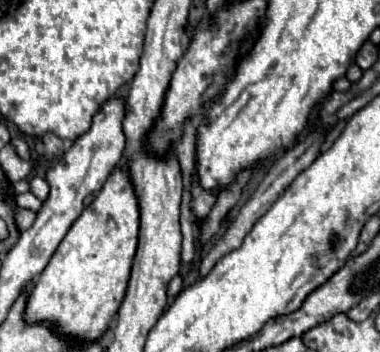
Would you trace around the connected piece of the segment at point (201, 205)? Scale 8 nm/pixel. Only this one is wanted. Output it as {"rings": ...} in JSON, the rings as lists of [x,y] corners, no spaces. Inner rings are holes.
{"rings":[[[192,180],[192,214],[196,218],[206,218],[214,202],[216,202],[214,194],[202,194],[202,190],[198,190],[198,186],[194,186],[194,180]]]}

